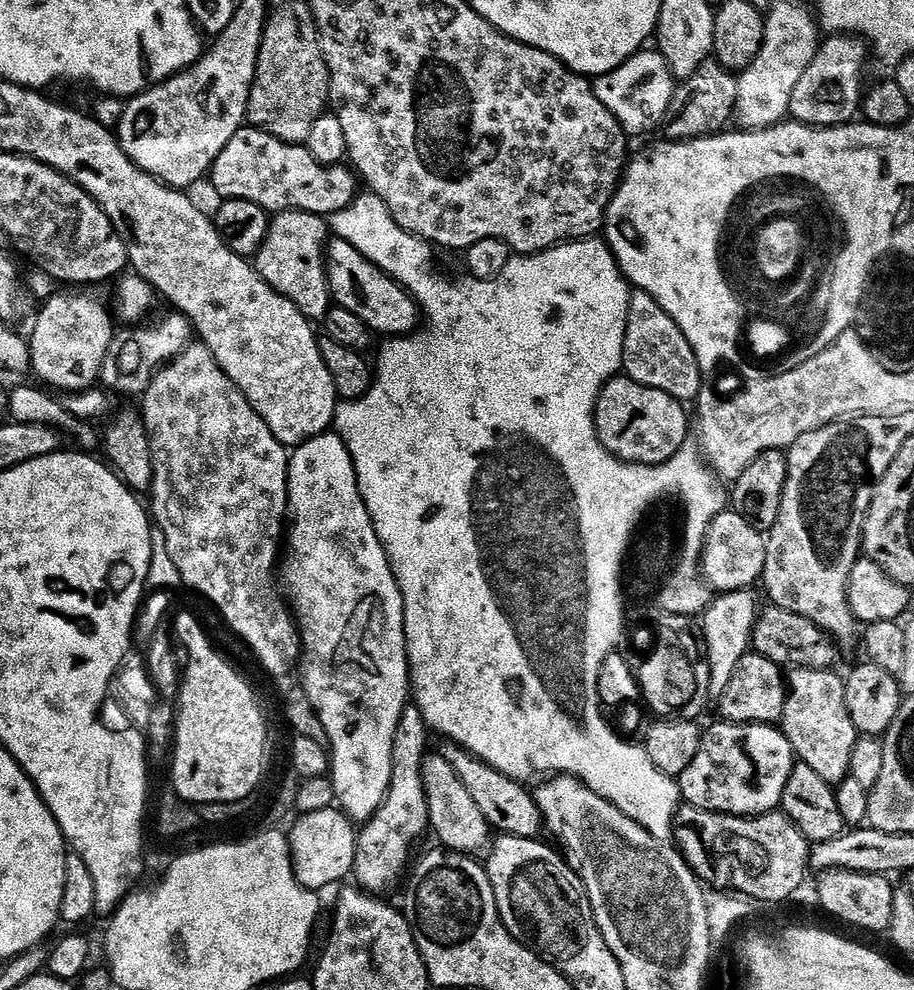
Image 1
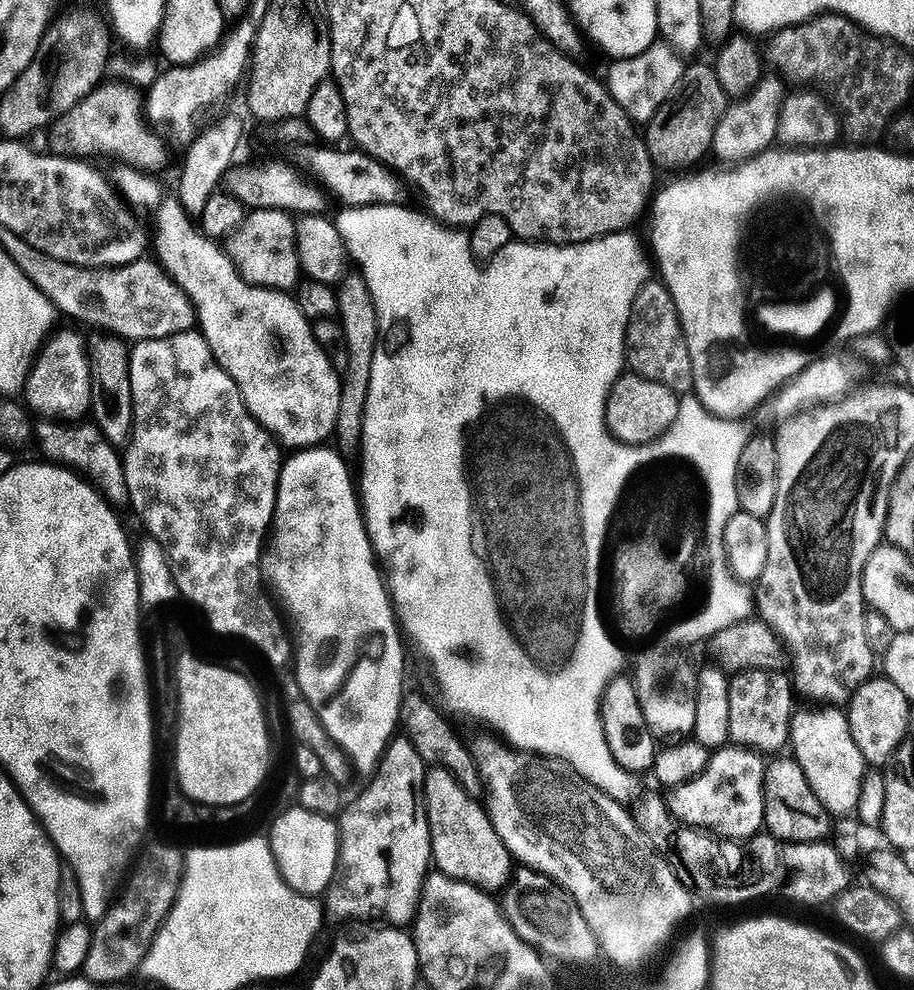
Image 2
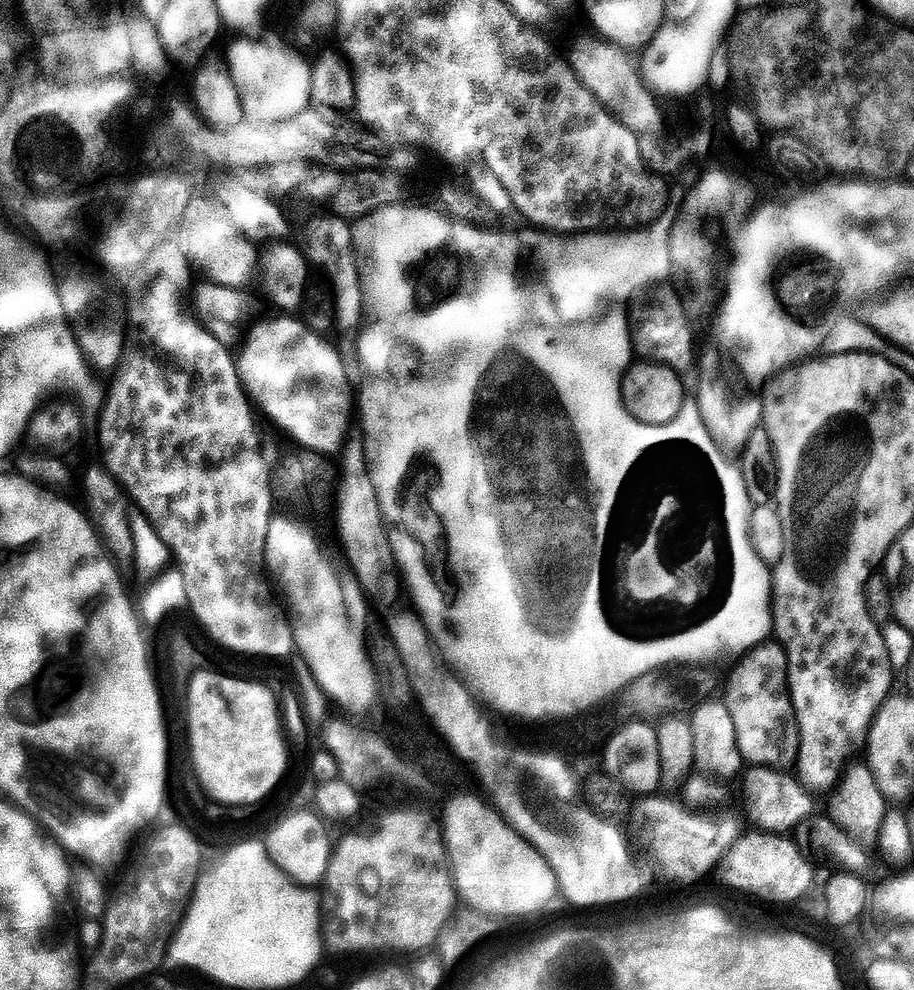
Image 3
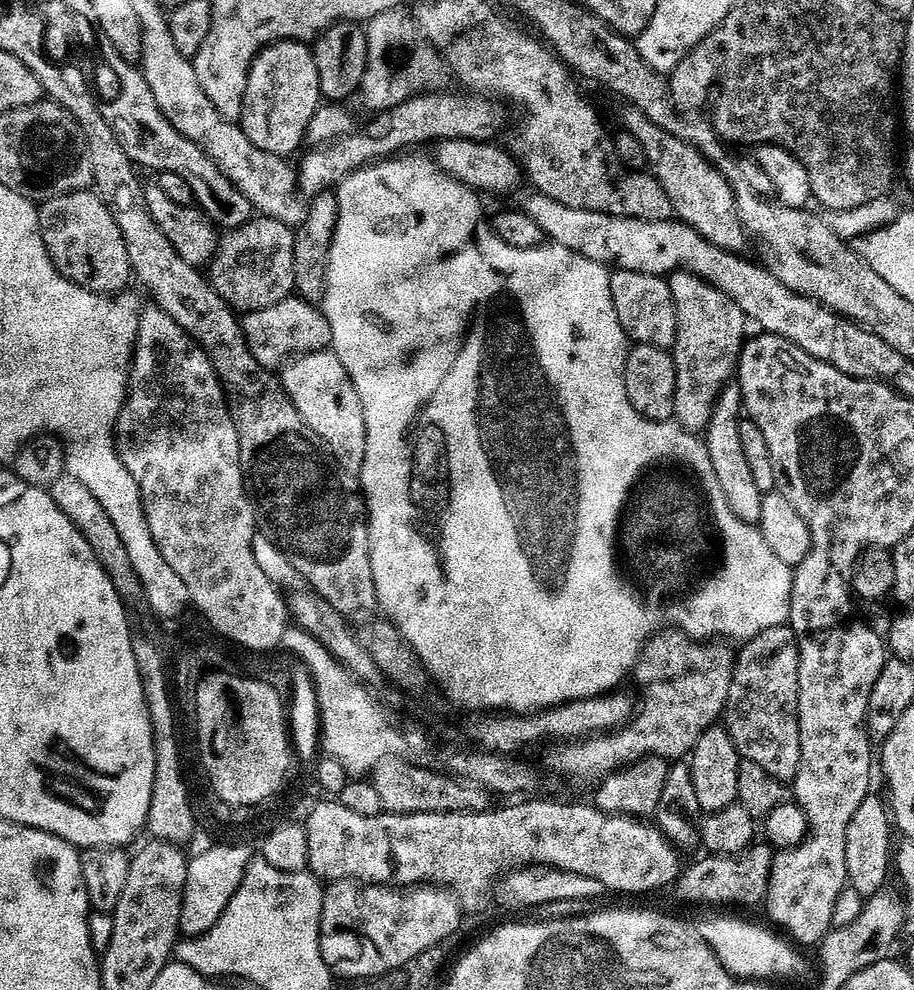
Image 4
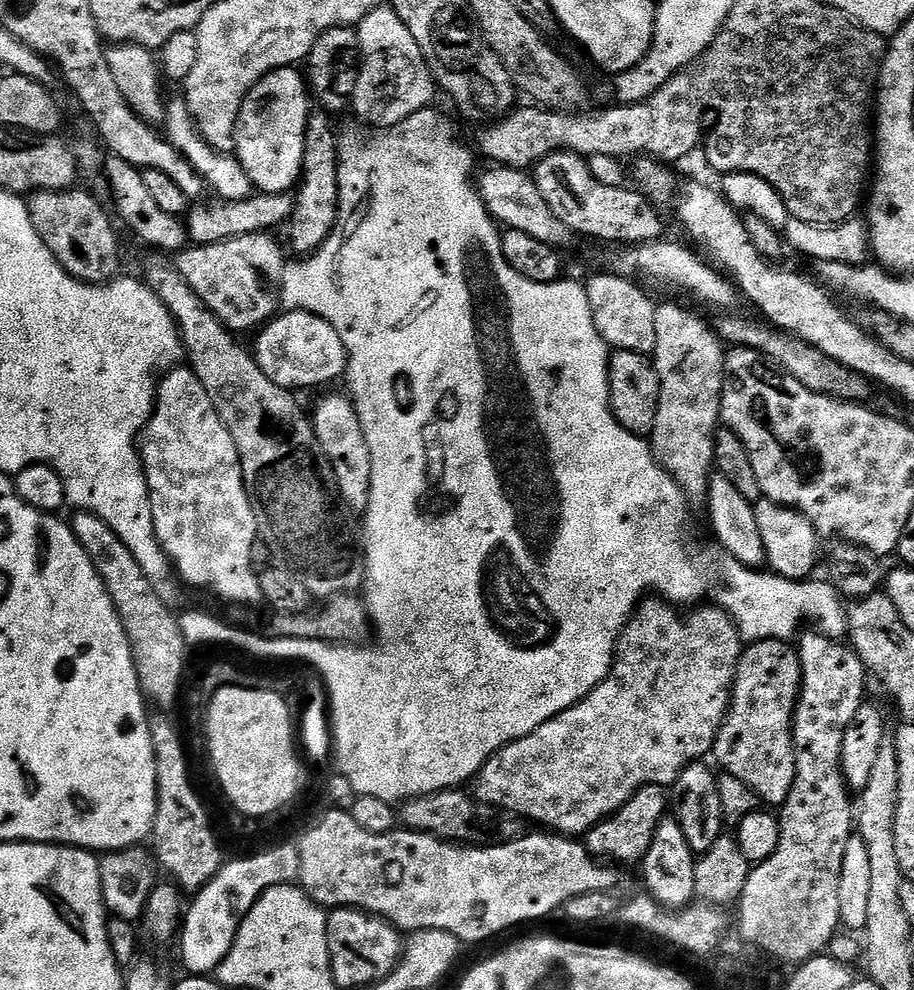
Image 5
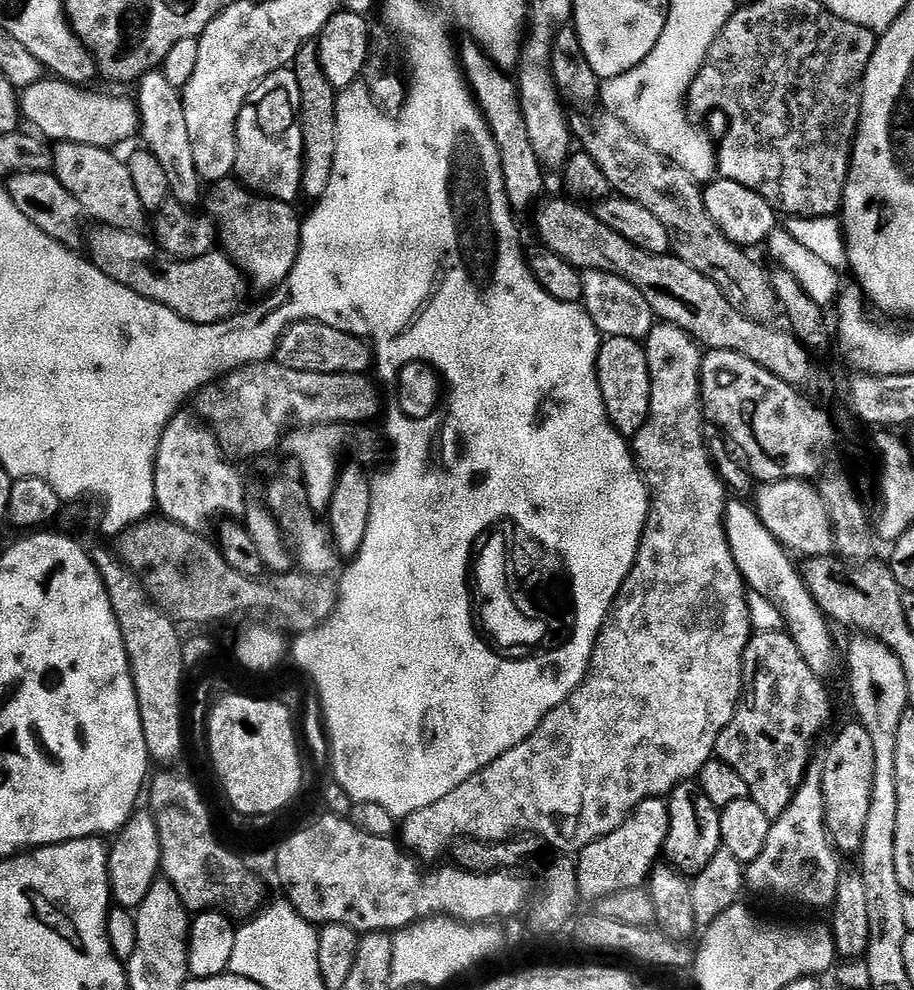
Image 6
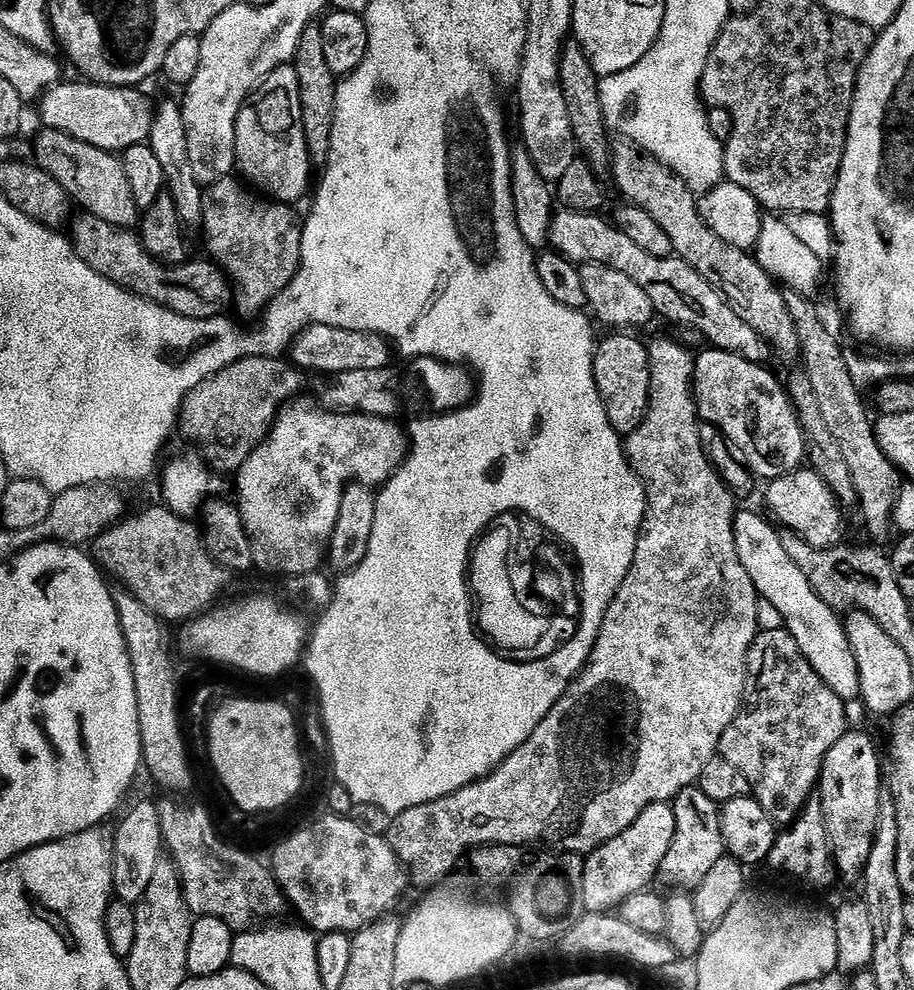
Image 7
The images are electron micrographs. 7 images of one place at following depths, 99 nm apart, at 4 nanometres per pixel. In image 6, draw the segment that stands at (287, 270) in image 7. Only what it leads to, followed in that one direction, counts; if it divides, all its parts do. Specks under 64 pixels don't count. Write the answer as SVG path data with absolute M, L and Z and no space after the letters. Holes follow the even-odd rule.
M236 178L215 181L209 188L212 189L206 192L208 212L216 219L214 227L226 255L258 287L272 290L283 285L300 253L302 220L296 217L295 207L261 196Z

